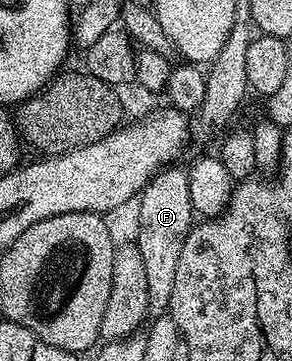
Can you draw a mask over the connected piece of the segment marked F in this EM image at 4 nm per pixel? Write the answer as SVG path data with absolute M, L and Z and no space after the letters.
M172 164L159 171L147 187L138 195L139 239L137 245L145 263L145 277L149 283L148 315L168 313L167 305L173 296L173 280L177 273L177 259L185 236L189 236L193 225L193 211L189 200L189 176L179 164Z

